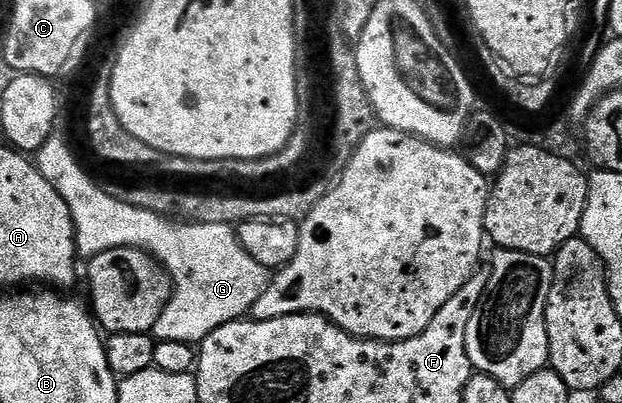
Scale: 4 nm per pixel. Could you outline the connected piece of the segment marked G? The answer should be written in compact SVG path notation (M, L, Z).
M51 136L36 151L36 165L44 180L48 180L48 184L60 192L64 204L68 204L77 253L89 260L100 252L131 246L158 259L172 279L170 299L152 331L157 341L180 340L201 344L216 328L249 315L252 304L256 304L256 300L260 300L260 292L264 292L268 271L248 256L234 226L191 226L136 208L121 197L113 198L86 175L69 144L58 137Z

